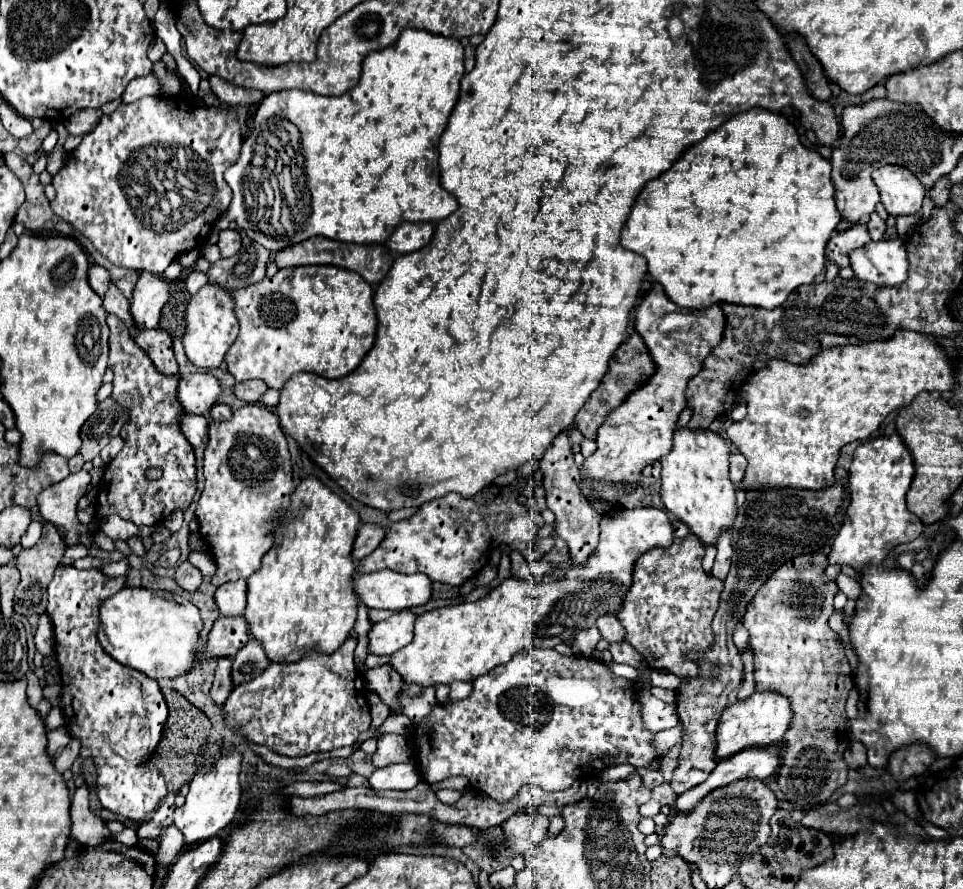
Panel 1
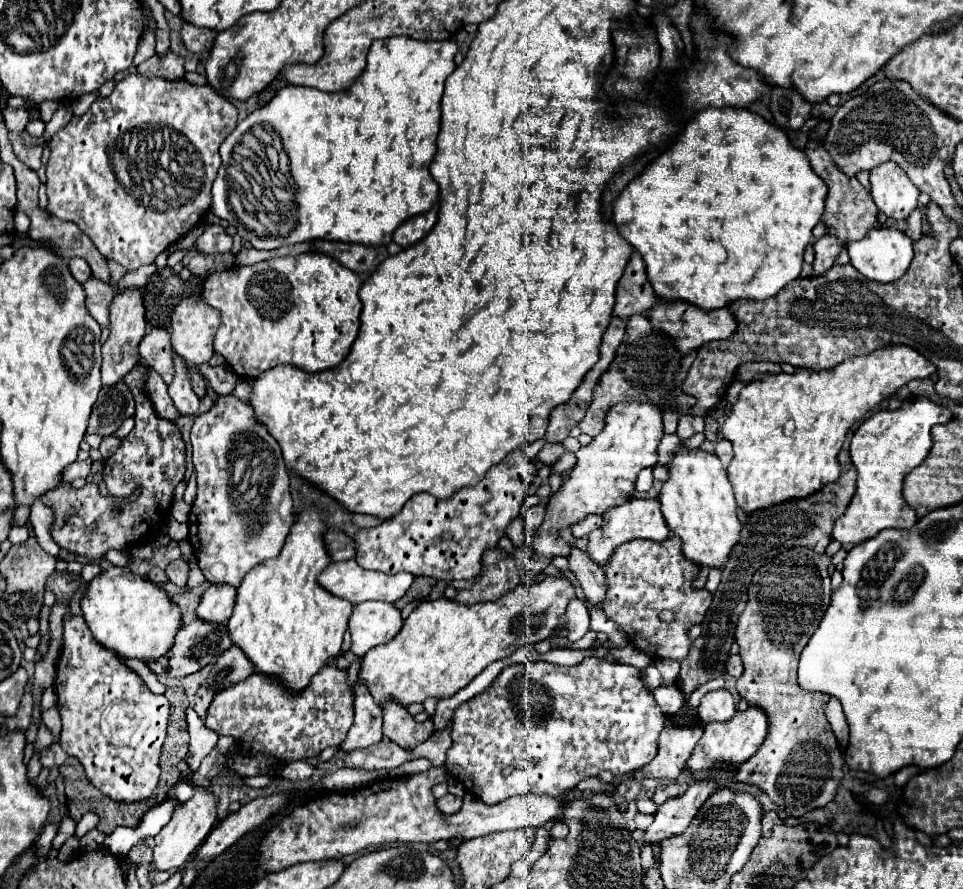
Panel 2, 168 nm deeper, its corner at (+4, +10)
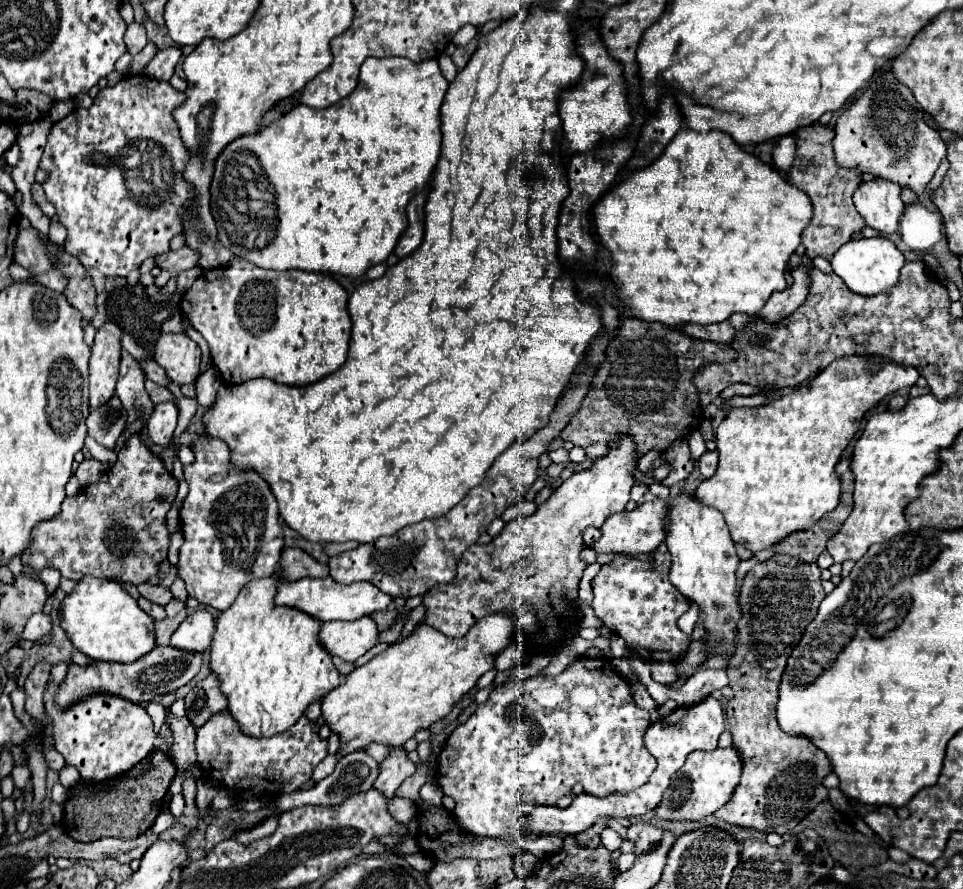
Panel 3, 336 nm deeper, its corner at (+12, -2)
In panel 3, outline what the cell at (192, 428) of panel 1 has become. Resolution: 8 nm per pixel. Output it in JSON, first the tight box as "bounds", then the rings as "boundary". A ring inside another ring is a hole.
{"bounds":[116,348,154,424],"boundary":[[[122,348],[122,358],[120,358],[120,376],[116,384],[116,396],[128,410],[128,424],[134,422],[136,418],[146,418],[152,414],[154,404],[146,394],[144,388],[144,374],[138,366],[138,362]]]}

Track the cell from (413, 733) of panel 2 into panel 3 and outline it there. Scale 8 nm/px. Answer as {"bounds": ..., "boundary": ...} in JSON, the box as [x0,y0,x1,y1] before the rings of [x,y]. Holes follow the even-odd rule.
{"bounds":[374,748,416,798],"boundary":[[[392,748],[392,754],[380,764],[380,774],[374,780],[374,790],[380,790],[386,798],[394,798],[396,788],[404,782],[404,778],[412,776],[416,766],[408,760],[404,748]]]}

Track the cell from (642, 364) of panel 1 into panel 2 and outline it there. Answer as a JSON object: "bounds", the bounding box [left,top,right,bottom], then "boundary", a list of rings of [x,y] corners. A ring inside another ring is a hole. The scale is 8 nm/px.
{"bounds":[578,314,694,436],"boundary":[[[640,314],[632,316],[628,320],[624,340],[622,340],[620,348],[616,350],[614,364],[610,364],[608,372],[604,372],[594,386],[594,400],[592,400],[586,416],[578,424],[580,430],[588,436],[596,436],[604,428],[604,416],[606,416],[608,408],[618,402],[656,402],[658,406],[666,406],[668,404],[666,392],[670,388],[674,388],[674,392],[676,392],[678,410],[682,414],[686,414],[694,406],[694,400],[692,400],[692,396],[682,394],[682,388],[674,386],[674,382],[672,382],[674,374],[680,370],[680,362],[682,362],[682,356],[676,352],[672,340],[664,332],[652,328],[652,324],[644,316],[640,316]]]}

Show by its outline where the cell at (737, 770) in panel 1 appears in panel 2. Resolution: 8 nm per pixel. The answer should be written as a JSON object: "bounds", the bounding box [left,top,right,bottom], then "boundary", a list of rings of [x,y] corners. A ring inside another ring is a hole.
{"bounds":[646,766,734,844],"boundary":[[[720,766],[716,770],[710,770],[710,778],[702,778],[688,786],[688,790],[682,796],[666,800],[654,818],[654,824],[646,830],[646,842],[654,844],[668,836],[680,834],[688,828],[690,820],[696,816],[698,808],[706,802],[706,798],[720,786],[720,782],[728,780],[734,770],[728,770],[728,766]]]}

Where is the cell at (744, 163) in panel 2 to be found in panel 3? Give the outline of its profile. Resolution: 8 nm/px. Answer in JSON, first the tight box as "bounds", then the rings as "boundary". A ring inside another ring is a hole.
{"bounds":[594,128,812,326],"boundary":[[[680,128],[674,140],[666,146],[664,154],[642,170],[628,172],[610,192],[606,192],[600,202],[594,206],[594,224],[600,242],[610,250],[612,256],[612,280],[618,284],[618,294],[624,304],[630,306],[632,314],[640,320],[662,322],[666,326],[680,326],[688,322],[696,324],[718,324],[728,320],[734,312],[746,312],[750,316],[758,314],[758,310],[768,302],[774,292],[782,292],[786,288],[784,268],[796,246],[800,244],[800,232],[808,226],[812,218],[812,204],[804,192],[796,186],[790,186],[778,172],[774,172],[768,164],[760,162],[756,156],[746,154],[734,140],[722,130],[710,132],[694,132],[690,128]]]}

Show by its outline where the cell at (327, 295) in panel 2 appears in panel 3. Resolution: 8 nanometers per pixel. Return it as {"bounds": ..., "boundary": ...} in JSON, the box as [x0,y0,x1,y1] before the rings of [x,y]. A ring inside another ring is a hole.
{"bounds":[180,256,352,386],"boundary":[[[232,256],[224,268],[214,268],[200,274],[192,288],[182,294],[180,312],[206,338],[212,362],[224,384],[270,378],[286,386],[308,386],[338,370],[346,360],[352,328],[346,302],[346,290],[332,276],[304,270],[264,270],[244,258]]]}

